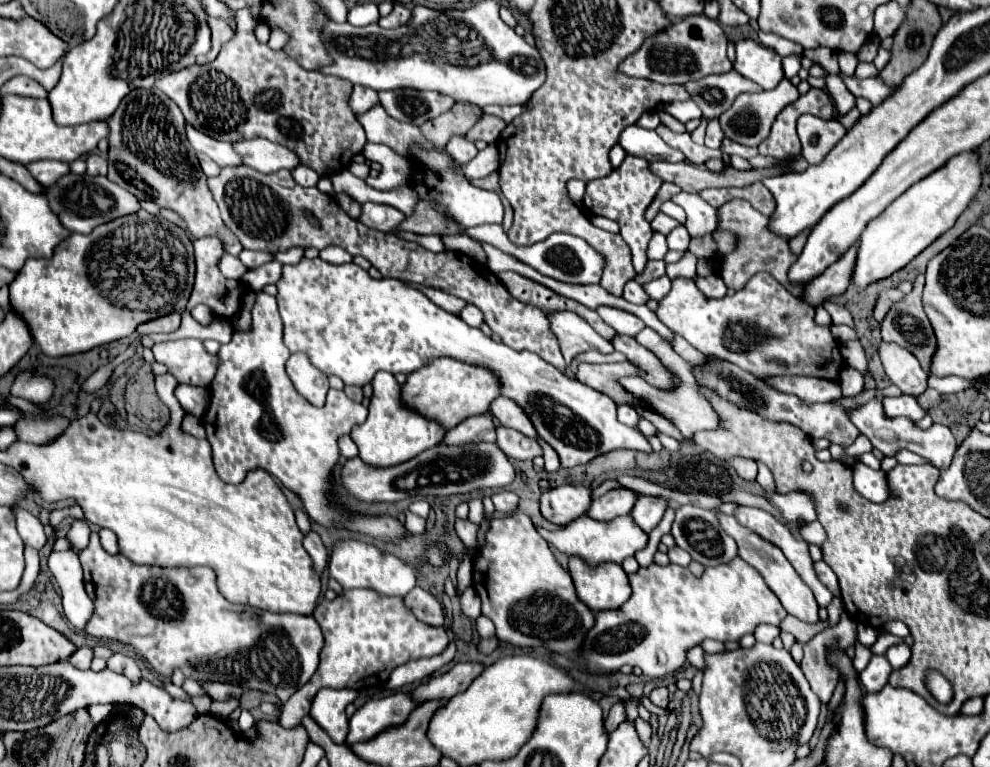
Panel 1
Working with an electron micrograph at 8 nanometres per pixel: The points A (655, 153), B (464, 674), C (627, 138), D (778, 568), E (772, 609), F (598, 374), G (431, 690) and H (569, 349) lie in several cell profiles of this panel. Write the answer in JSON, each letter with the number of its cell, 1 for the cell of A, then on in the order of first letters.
{"A":1,"B":2,"C":1,"D":3,"E":4,"F":5,"G":2,"H":6}

